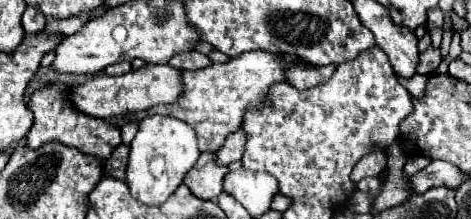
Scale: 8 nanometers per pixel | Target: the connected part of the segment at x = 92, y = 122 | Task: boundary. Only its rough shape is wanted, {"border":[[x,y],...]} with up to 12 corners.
{"border":[[57,85],[31,95],[27,147],[63,143],[111,157],[119,127],[65,111]]}

